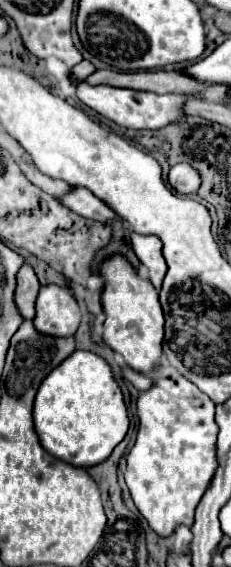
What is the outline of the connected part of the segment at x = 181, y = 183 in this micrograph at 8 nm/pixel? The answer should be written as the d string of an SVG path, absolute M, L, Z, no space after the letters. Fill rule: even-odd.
M182 162L170 168L168 182L178 194L194 194L200 186L200 174L190 164Z

